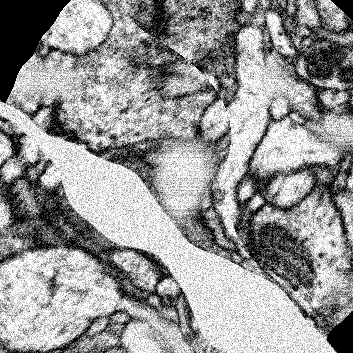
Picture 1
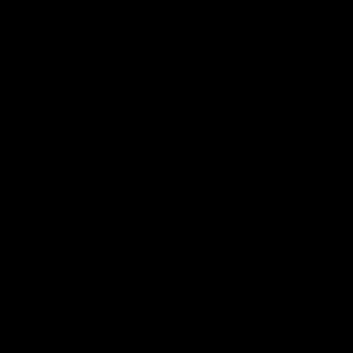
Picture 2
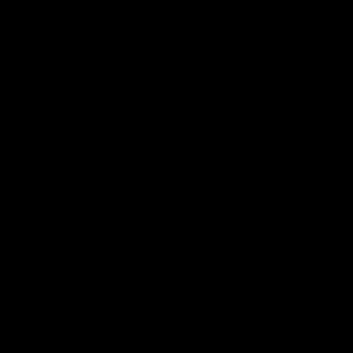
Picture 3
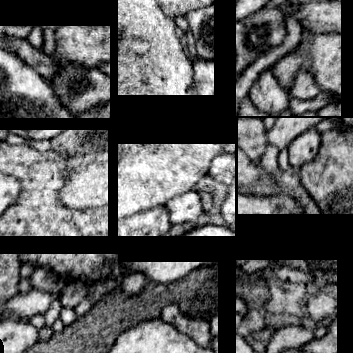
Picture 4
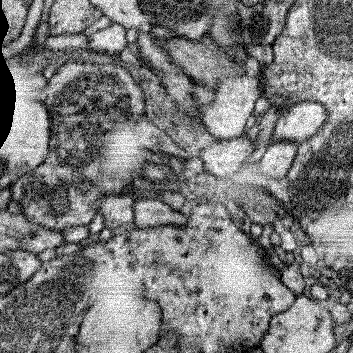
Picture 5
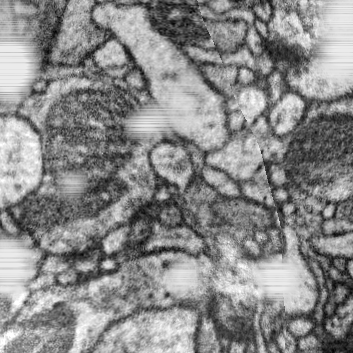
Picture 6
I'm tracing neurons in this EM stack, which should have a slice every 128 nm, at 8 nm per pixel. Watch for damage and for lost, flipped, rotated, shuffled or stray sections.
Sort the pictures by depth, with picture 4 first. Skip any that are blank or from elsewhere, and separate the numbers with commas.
4, 1, 6, 5

